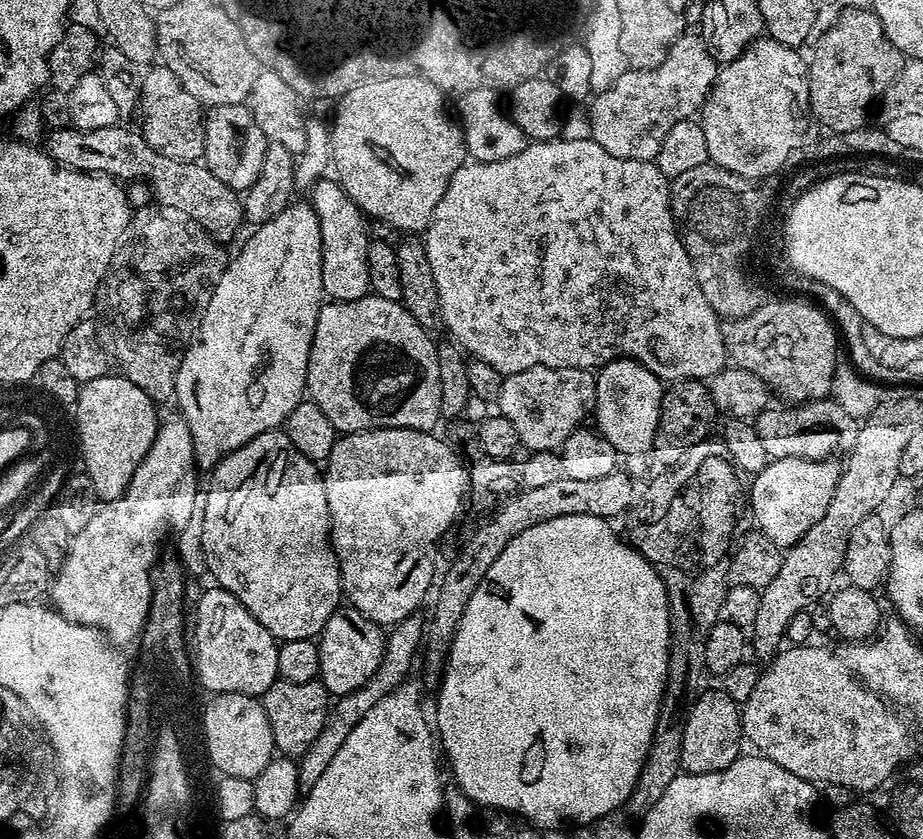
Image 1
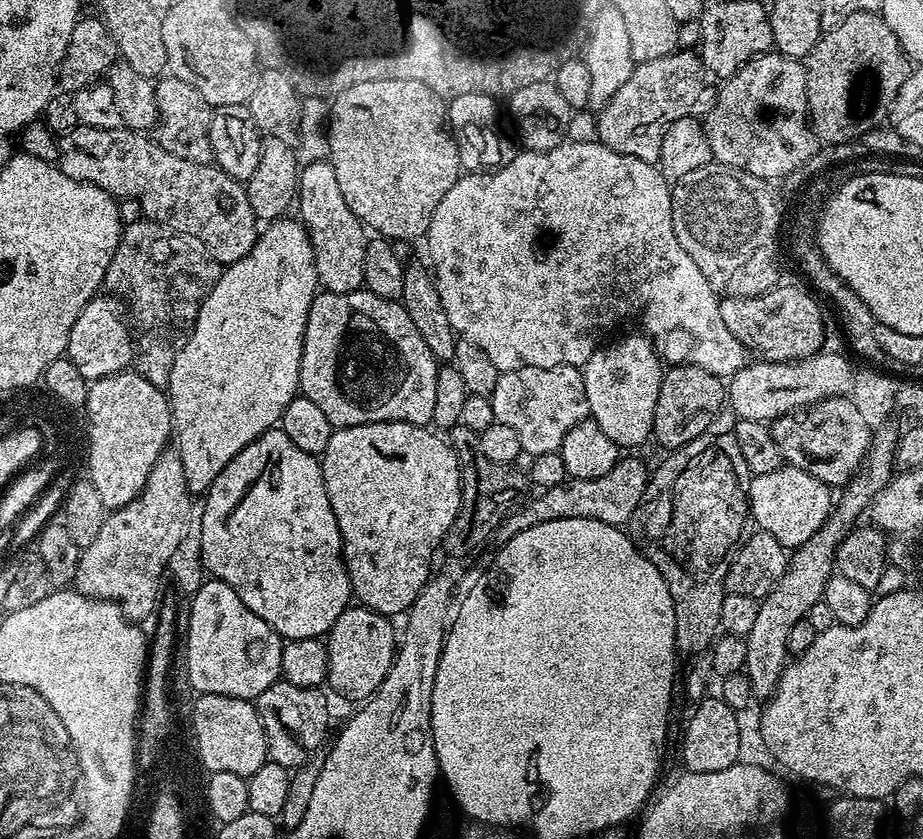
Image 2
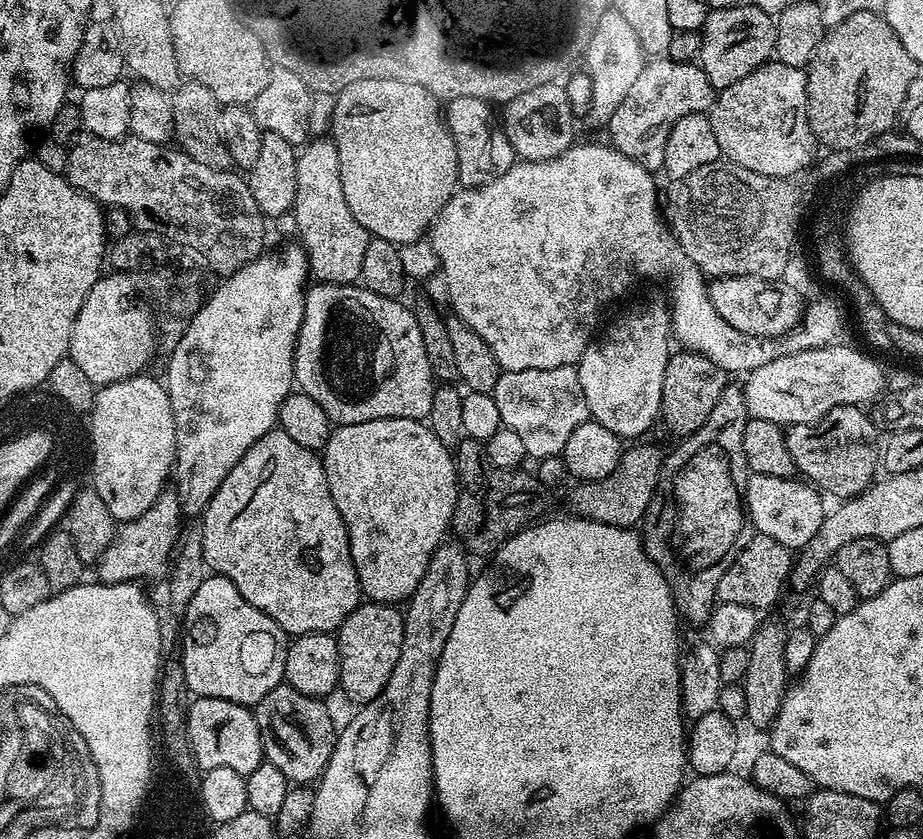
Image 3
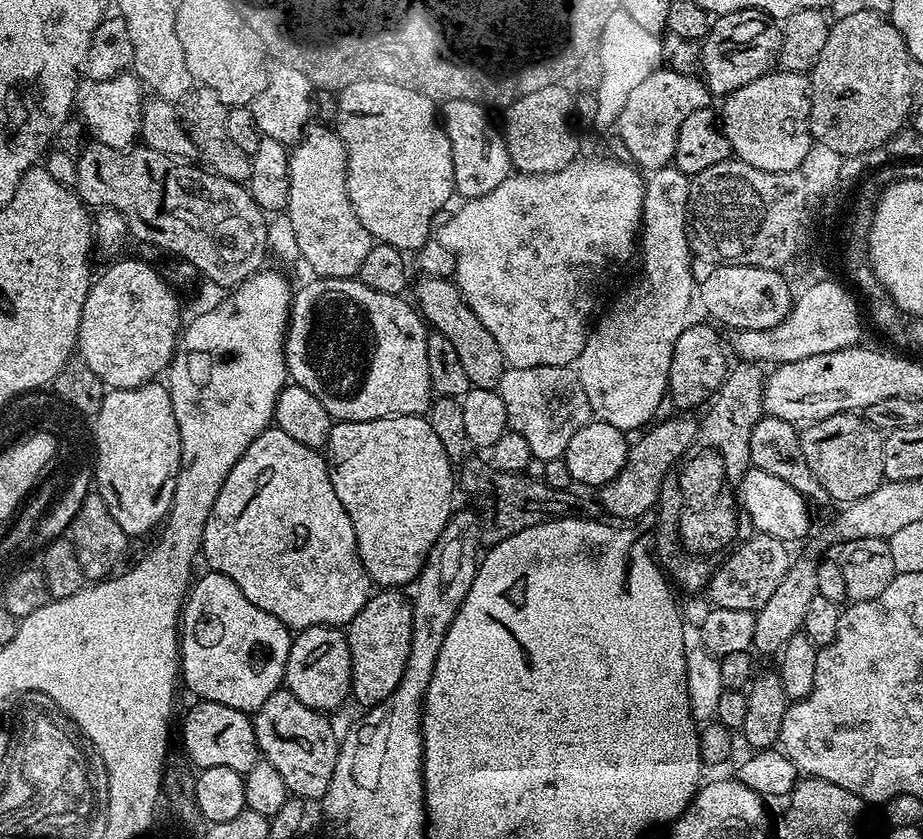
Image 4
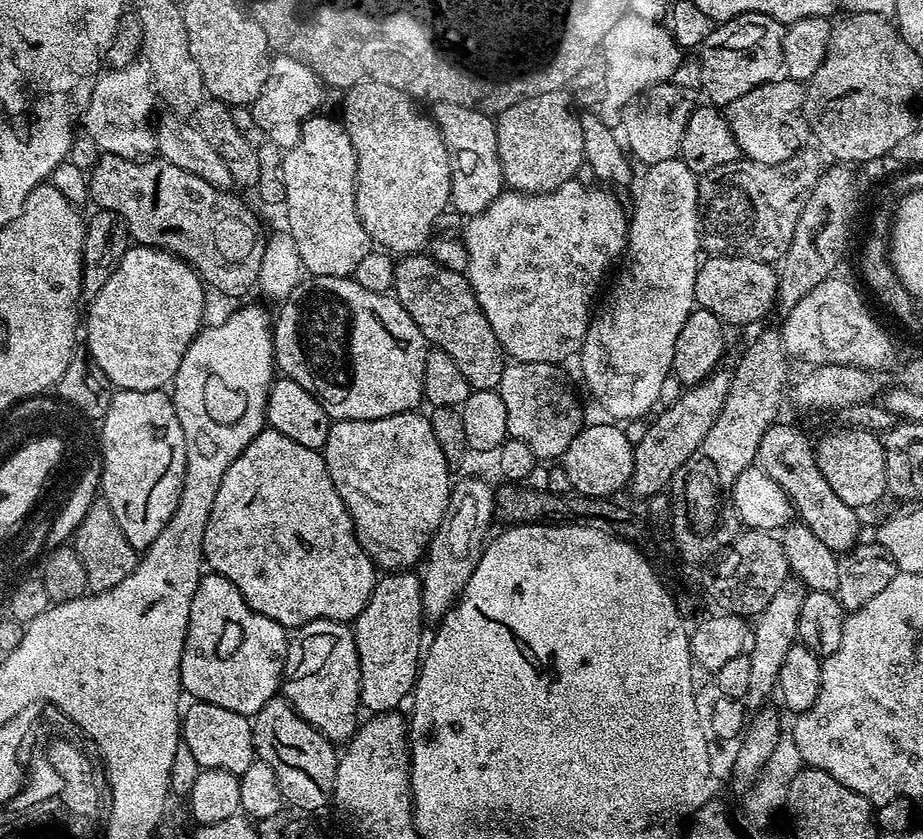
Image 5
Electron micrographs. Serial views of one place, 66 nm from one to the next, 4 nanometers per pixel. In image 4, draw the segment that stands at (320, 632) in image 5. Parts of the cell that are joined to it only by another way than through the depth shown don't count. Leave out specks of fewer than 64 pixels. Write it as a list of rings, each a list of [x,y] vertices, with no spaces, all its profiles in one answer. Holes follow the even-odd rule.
[[[325,624],[299,629],[292,637],[290,654],[286,658],[283,687],[298,698],[298,702],[310,706],[315,712],[332,714],[332,711],[352,690],[352,663],[348,637],[340,628],[328,628]]]

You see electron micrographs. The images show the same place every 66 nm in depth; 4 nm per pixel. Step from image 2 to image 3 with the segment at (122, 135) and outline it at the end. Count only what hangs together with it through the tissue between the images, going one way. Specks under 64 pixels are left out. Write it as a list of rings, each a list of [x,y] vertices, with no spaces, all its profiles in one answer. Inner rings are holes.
[[[81,134],[68,148],[66,178],[78,191],[84,192],[97,204],[126,210],[126,214],[130,214],[133,225],[141,233],[155,234],[165,241],[180,245],[181,249],[199,254],[211,271],[213,268],[214,271],[221,272],[221,277],[231,276],[265,251],[266,218],[258,210],[258,202],[254,202],[254,194],[250,194],[247,179],[236,170],[227,172],[210,170],[210,166],[202,166],[202,162],[194,162],[194,158],[190,158],[175,147],[135,138],[111,140]]]

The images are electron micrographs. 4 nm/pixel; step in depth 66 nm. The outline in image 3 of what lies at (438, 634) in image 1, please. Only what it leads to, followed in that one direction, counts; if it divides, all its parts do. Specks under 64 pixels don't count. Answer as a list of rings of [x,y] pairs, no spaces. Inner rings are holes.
[[[636,442],[633,448],[625,447],[620,453],[620,461],[618,466],[614,466],[614,470],[610,470],[610,474],[606,474],[606,478],[598,478],[597,480],[586,480],[577,483],[576,489],[572,492],[572,508],[577,517],[586,520],[597,520],[606,526],[618,526],[619,528],[635,529],[637,525],[643,521],[644,515],[648,512],[650,502],[654,498],[657,488],[660,487],[660,472],[664,469],[665,453],[660,452],[660,448],[656,444],[640,444],[644,442]]]

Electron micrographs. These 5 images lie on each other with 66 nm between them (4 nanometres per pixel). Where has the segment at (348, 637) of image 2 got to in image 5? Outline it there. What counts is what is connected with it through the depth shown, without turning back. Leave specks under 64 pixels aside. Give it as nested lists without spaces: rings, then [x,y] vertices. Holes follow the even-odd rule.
[[[392,570],[387,574],[381,575],[376,581],[374,590],[370,594],[370,598],[366,602],[366,606],[356,616],[352,633],[354,634],[354,642],[358,650],[358,666],[360,667],[360,702],[366,709],[369,708],[369,713],[379,714],[381,712],[394,712],[401,706],[400,703],[407,701],[411,697],[415,687],[416,678],[420,671],[420,662],[422,659],[422,644],[420,648],[420,639],[424,636],[424,624],[426,625],[426,617],[424,607],[422,606],[422,594],[420,593],[420,576],[412,570]]]

